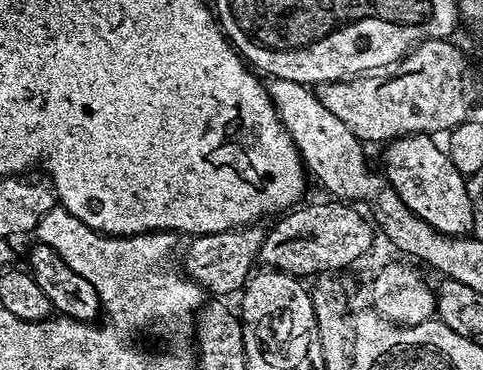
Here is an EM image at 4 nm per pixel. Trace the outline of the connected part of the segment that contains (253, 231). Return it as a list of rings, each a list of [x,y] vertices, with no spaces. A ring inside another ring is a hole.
[[[262,223],[244,225],[241,229],[229,229],[219,233],[200,233],[189,238],[190,246],[182,257],[181,272],[195,281],[207,294],[226,295],[246,288],[256,269],[258,252],[264,243],[268,229]]]

